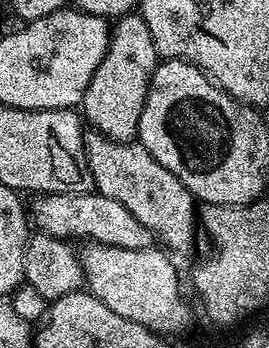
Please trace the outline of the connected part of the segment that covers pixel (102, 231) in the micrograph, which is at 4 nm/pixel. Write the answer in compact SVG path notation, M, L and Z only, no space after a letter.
M41 193L31 203L31 223L38 232L45 232L57 239L74 241L88 241L102 243L108 247L122 247L123 249L147 249L153 247L153 235L133 214L119 201L106 195L86 193L83 195L50 195Z

